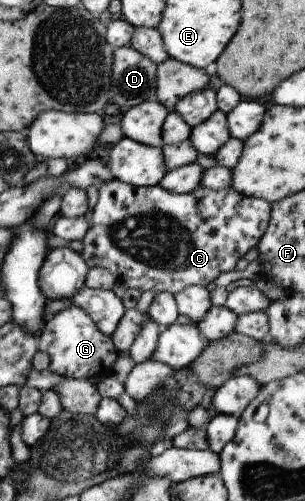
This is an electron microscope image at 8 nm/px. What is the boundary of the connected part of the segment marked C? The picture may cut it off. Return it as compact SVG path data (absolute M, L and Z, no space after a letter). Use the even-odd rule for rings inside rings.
M112 179L98 187L96 204L92 207L92 227L82 242L82 259L88 268L108 270L118 282L138 291L168 292L172 295L192 286L206 287L218 273L234 269L236 261L252 247L266 229L271 204L263 199L239 194L232 187L212 191L198 186L192 194L177 194L155 186L131 186Z

